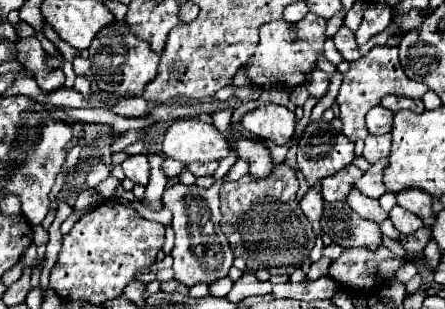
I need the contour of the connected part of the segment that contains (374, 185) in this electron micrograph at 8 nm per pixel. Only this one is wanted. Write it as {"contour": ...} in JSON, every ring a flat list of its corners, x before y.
{"contour":[[379,160,379,162,375,162,361,178,359,178,359,182,355,184,355,188,361,192,361,194,365,194,365,196,369,196,369,198,381,198,387,190,385,190,385,186,383,186,383,170,387,168,387,160]]}

